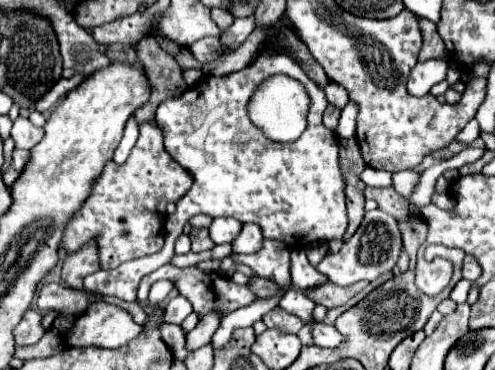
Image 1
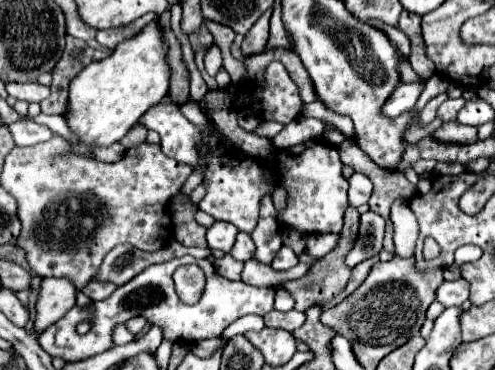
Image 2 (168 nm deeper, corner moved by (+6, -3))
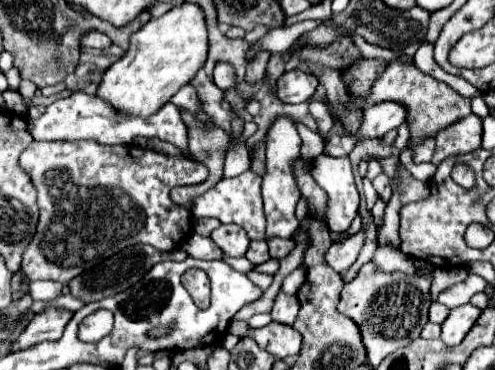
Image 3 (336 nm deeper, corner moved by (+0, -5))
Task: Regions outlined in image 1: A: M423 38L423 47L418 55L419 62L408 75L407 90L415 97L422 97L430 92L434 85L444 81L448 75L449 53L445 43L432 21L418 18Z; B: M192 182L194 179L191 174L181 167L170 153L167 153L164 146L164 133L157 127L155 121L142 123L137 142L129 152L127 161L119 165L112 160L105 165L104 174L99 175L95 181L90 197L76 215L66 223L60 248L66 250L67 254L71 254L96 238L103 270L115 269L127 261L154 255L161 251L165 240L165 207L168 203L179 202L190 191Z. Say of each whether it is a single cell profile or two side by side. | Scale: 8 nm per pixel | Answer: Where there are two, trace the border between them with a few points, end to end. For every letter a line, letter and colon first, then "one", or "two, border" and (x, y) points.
A: two, border (447, 60), (444, 58), (429, 58), (419, 62)
B: one

